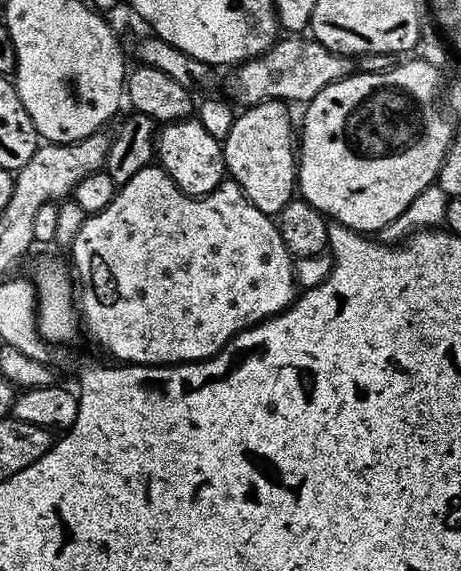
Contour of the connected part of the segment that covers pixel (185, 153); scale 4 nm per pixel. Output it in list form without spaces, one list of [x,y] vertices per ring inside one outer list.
[[[195,119],[168,122],[158,132],[155,157],[165,174],[190,197],[206,197],[226,180],[225,151],[222,142],[209,134]]]

